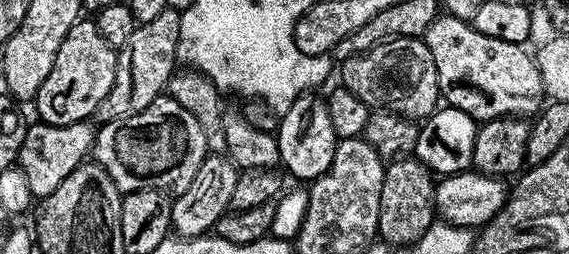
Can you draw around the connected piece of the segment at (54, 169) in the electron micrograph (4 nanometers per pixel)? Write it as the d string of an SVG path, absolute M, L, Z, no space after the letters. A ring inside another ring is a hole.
M90 120L78 121L72 125L35 123L28 128L17 165L29 179L32 198L42 199L57 191L57 183L61 183L61 179L65 179L88 160L96 132L96 126Z

